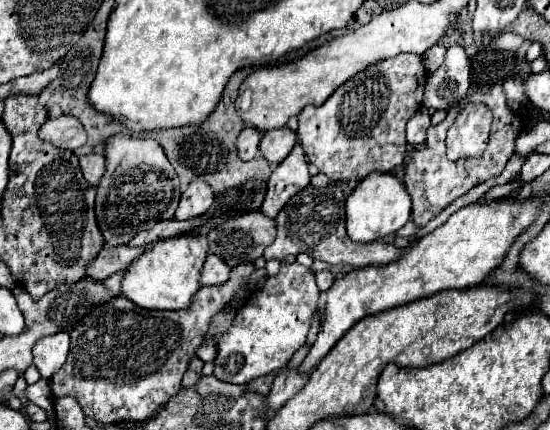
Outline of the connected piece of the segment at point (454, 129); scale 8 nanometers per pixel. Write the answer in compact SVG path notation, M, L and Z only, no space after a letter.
M466 105L454 125L448 131L446 153L450 159L468 159L480 157L486 151L488 141L488 123L482 119L490 119L492 113L486 105Z

